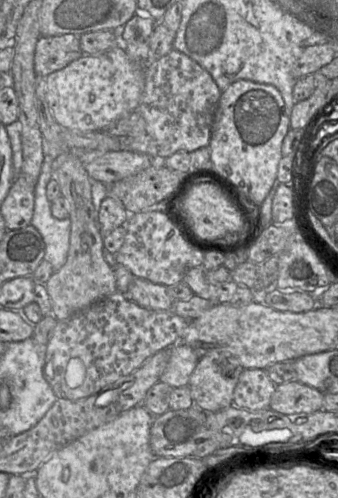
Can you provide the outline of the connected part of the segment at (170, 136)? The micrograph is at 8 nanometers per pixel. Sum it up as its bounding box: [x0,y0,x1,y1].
[118,49,222,161]

